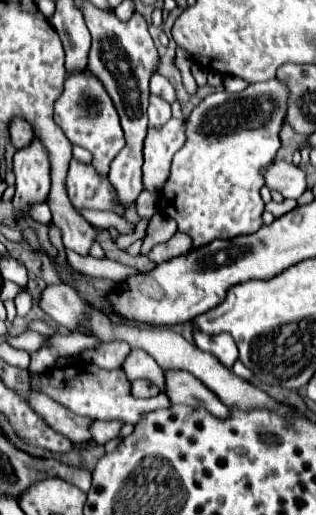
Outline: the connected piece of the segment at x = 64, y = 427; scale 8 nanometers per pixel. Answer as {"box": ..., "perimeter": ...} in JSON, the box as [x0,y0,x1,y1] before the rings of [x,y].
{"box":[31,393,91,443],"perimeter":[[[31,393],[31,409],[35,409],[35,413],[47,421],[47,427],[63,433],[69,441],[81,443],[91,439],[87,429],[89,417],[79,417],[69,409],[63,409],[63,405],[51,401],[49,397],[43,397],[43,393]]]}

